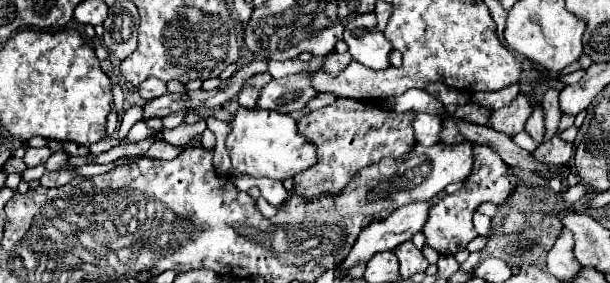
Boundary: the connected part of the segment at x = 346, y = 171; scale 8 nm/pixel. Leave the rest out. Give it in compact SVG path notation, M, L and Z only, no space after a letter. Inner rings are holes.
M337 99L333 105L313 111L297 121L301 135L317 145L317 165L295 177L297 195L309 199L321 193L341 191L351 177L365 165L379 163L383 157L401 157L415 145L413 135L415 113L393 113L383 111L371 101Z

